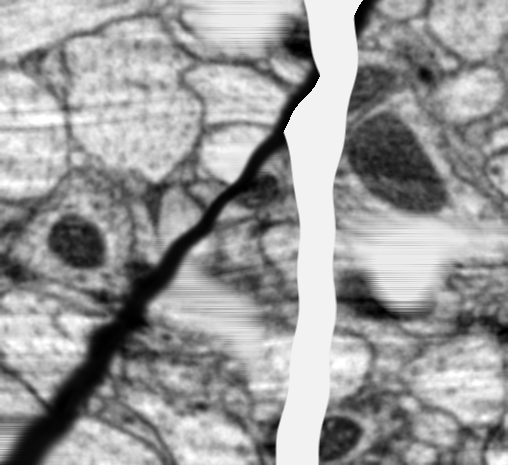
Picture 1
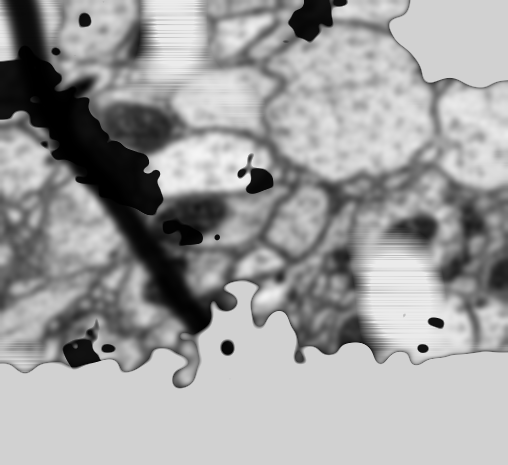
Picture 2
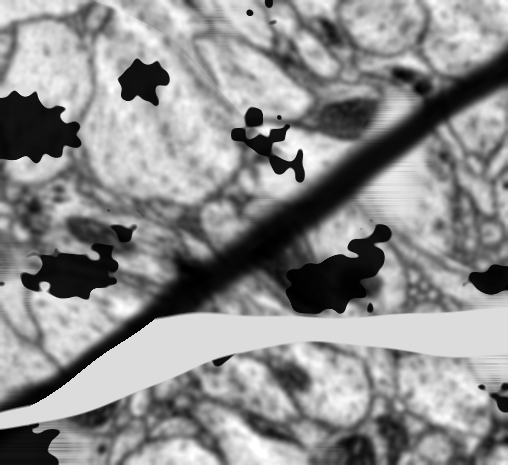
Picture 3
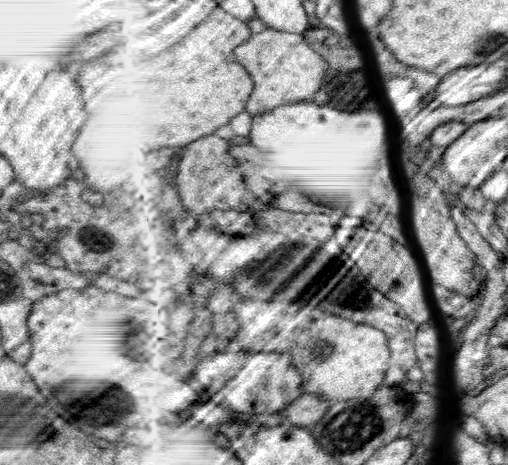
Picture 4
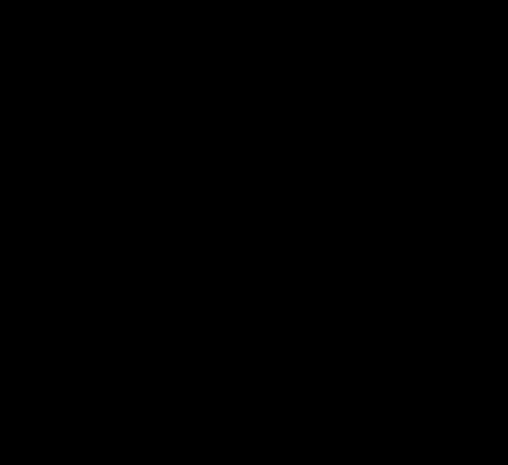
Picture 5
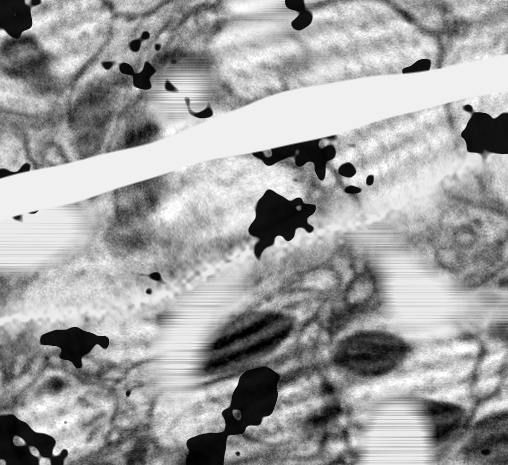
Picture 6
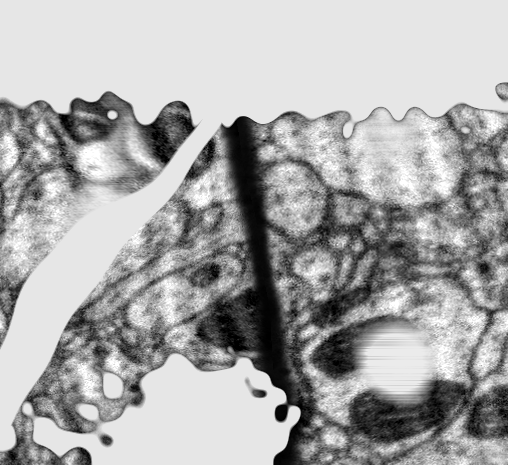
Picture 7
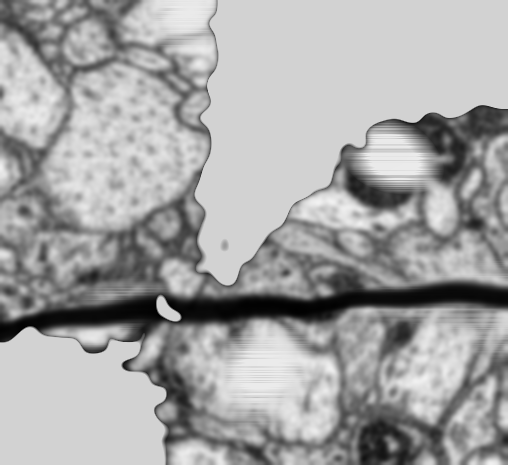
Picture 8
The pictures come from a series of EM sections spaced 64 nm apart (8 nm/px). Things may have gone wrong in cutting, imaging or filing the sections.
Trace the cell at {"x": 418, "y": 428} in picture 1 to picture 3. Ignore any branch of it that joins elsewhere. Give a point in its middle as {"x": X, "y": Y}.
{"x": 440, "y": 449}

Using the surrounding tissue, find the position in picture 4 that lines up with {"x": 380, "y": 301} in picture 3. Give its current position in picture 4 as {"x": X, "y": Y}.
{"x": 415, "y": 307}

